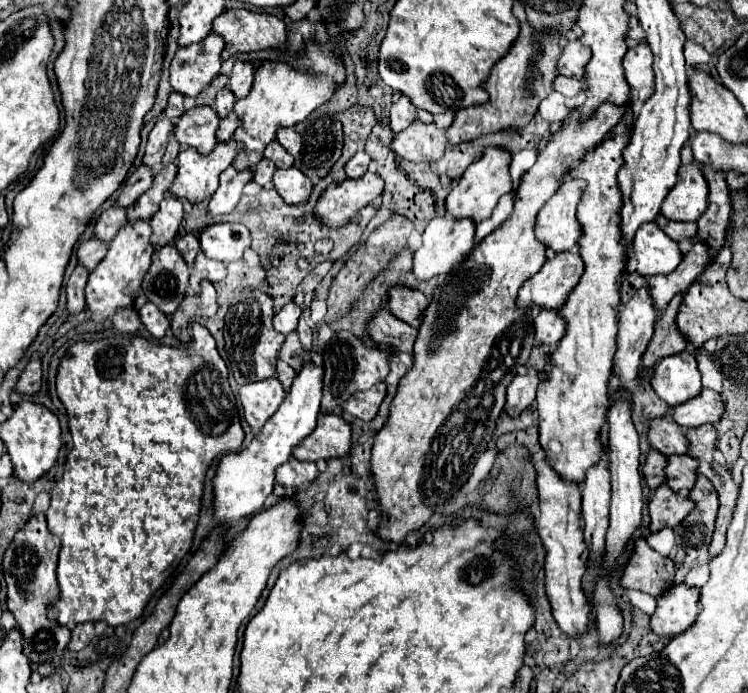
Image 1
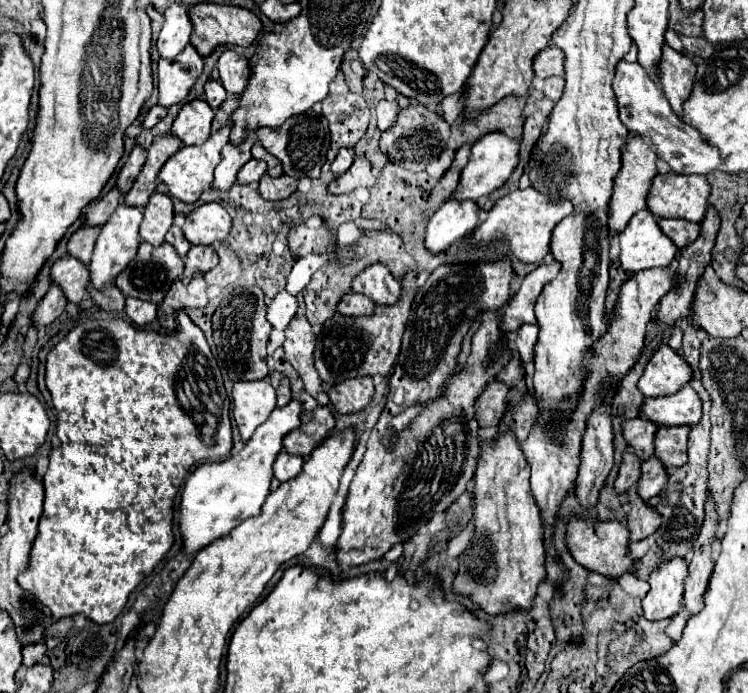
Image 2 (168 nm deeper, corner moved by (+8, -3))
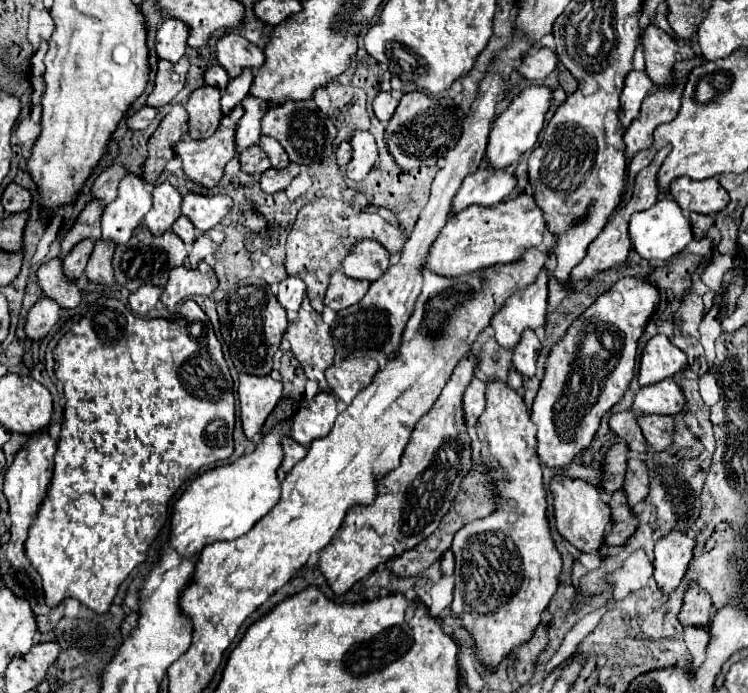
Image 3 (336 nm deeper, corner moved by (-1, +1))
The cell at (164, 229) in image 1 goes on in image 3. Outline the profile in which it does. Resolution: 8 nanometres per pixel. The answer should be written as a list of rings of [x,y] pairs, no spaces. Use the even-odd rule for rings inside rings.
[[[166,180],[162,184],[158,184],[154,188],[152,194],[152,210],[144,216],[144,222],[148,226],[148,230],[158,236],[164,234],[166,230],[172,228],[172,224],[178,220],[180,216],[180,204],[182,204],[182,196],[180,192]]]

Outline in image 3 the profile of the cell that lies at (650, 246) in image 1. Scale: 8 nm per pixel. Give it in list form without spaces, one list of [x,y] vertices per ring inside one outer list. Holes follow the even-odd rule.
[[[664,198],[656,202],[652,208],[634,212],[630,220],[630,240],[634,244],[634,250],[644,258],[644,260],[662,260],[666,262],[674,254],[682,252],[686,244],[692,240],[692,230],[690,230],[690,220],[684,216],[680,206],[672,198]]]

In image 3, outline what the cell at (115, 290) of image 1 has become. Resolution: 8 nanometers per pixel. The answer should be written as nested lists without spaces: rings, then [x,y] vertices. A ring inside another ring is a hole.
[[[128,174],[120,182],[118,198],[104,208],[102,240],[110,240],[114,246],[126,244],[150,208],[152,194],[148,192],[146,182],[136,174]]]

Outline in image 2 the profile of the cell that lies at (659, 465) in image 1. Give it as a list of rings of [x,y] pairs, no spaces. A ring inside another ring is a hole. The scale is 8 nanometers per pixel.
[[[631,450],[623,452],[623,462],[619,468],[619,476],[615,480],[615,492],[623,494],[627,488],[631,488],[639,480],[639,462]]]

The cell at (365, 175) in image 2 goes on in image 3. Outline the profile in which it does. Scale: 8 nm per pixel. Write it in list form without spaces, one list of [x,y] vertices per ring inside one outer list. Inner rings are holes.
[[[356,132],[350,140],[350,144],[354,148],[354,154],[348,164],[346,176],[352,182],[362,182],[368,176],[368,172],[372,170],[374,162],[378,160],[378,148],[376,148],[376,142],[370,132]]]

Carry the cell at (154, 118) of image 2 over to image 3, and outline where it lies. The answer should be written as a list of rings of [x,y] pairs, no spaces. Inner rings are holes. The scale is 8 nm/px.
[[[144,106],[144,108],[138,110],[134,116],[128,118],[128,128],[130,128],[130,130],[144,130],[144,128],[148,128],[148,124],[156,118],[156,114],[158,114],[156,108]]]

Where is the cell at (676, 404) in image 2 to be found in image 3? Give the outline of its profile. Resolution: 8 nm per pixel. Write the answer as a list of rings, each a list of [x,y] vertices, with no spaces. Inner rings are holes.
[[[672,378],[662,380],[652,386],[640,388],[640,392],[634,398],[634,412],[644,412],[644,414],[668,414],[676,416],[680,408],[684,408],[686,396],[680,384],[676,384]]]

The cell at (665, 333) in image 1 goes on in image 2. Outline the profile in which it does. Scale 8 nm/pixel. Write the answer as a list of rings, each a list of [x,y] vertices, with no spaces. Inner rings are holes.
[[[711,208],[707,210],[707,216],[703,220],[703,226],[701,226],[701,236],[689,244],[687,248],[683,248],[679,252],[679,266],[677,266],[677,280],[675,280],[675,286],[671,288],[671,292],[667,296],[663,296],[663,300],[659,302],[659,310],[657,310],[657,320],[661,324],[673,324],[675,320],[679,318],[687,318],[689,316],[689,308],[693,306],[693,300],[695,300],[695,290],[697,290],[697,282],[703,274],[703,268],[711,262],[711,250],[713,250],[713,244],[715,244],[715,236],[717,236],[717,230],[719,230],[719,216],[715,216],[715,212],[711,212]]]

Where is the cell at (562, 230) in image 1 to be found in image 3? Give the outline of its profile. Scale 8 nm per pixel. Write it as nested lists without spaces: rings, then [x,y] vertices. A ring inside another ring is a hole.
[[[522,192],[516,198],[504,200],[492,208],[472,206],[446,222],[432,246],[432,252],[428,254],[426,266],[440,276],[464,276],[492,264],[522,260],[528,248],[542,244],[544,232],[544,212],[540,212],[532,194]]]

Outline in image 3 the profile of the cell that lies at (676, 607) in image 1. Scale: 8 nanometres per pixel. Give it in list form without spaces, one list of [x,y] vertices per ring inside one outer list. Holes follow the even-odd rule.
[[[670,532],[668,536],[656,542],[654,578],[664,594],[672,594],[680,586],[688,570],[688,564],[694,556],[692,550],[694,550],[694,540],[682,532]]]

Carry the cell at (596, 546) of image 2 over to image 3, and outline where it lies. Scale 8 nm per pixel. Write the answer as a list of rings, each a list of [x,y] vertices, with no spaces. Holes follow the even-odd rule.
[[[556,476],[550,482],[550,490],[554,494],[554,512],[556,512],[556,528],[574,548],[588,554],[600,554],[606,546],[606,532],[612,528],[612,514],[608,504],[602,500],[600,492],[584,482],[584,480],[572,480],[572,478],[560,478]]]

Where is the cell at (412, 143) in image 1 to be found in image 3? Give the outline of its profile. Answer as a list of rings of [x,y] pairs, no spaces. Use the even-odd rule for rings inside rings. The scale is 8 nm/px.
[[[414,90],[406,92],[386,126],[386,146],[400,168],[412,170],[420,166],[432,166],[450,148],[456,146],[462,134],[462,112],[452,104],[450,98],[430,96],[426,92]]]

